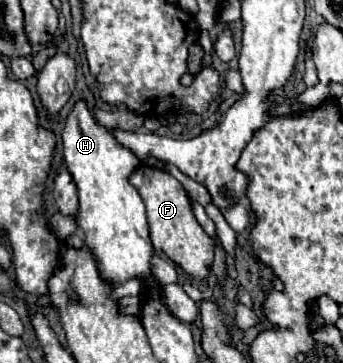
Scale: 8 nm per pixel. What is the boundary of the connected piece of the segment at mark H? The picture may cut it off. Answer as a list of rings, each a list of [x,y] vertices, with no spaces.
[[[85,100],[75,102],[75,106],[71,108],[71,112],[67,116],[67,122],[63,128],[63,158],[77,184],[79,228],[85,234],[85,244],[89,246],[89,250],[95,254],[95,260],[99,262],[101,276],[107,282],[115,282],[115,284],[123,284],[125,280],[137,278],[137,276],[151,276],[149,260],[153,254],[153,246],[149,240],[145,204],[143,204],[139,192],[129,184],[129,176],[139,166],[139,158],[133,152],[129,152],[129,148],[125,148],[123,144],[117,144],[111,130],[107,130],[105,126],[99,124],[99,120],[95,118],[93,110],[87,106]]]

